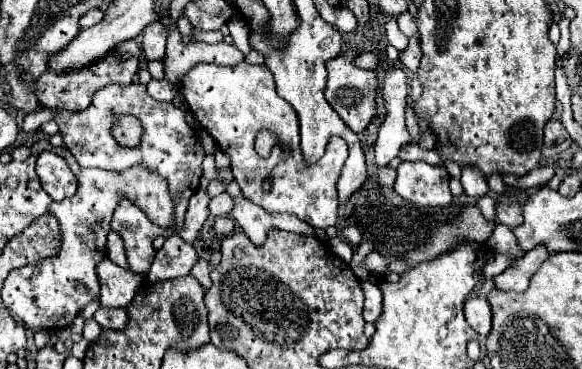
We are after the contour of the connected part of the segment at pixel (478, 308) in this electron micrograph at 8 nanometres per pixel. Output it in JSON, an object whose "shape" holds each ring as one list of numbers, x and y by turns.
{"shape":[[469,296,463,304,463,314,469,326,485,338,491,330,491,306,483,296]]}

